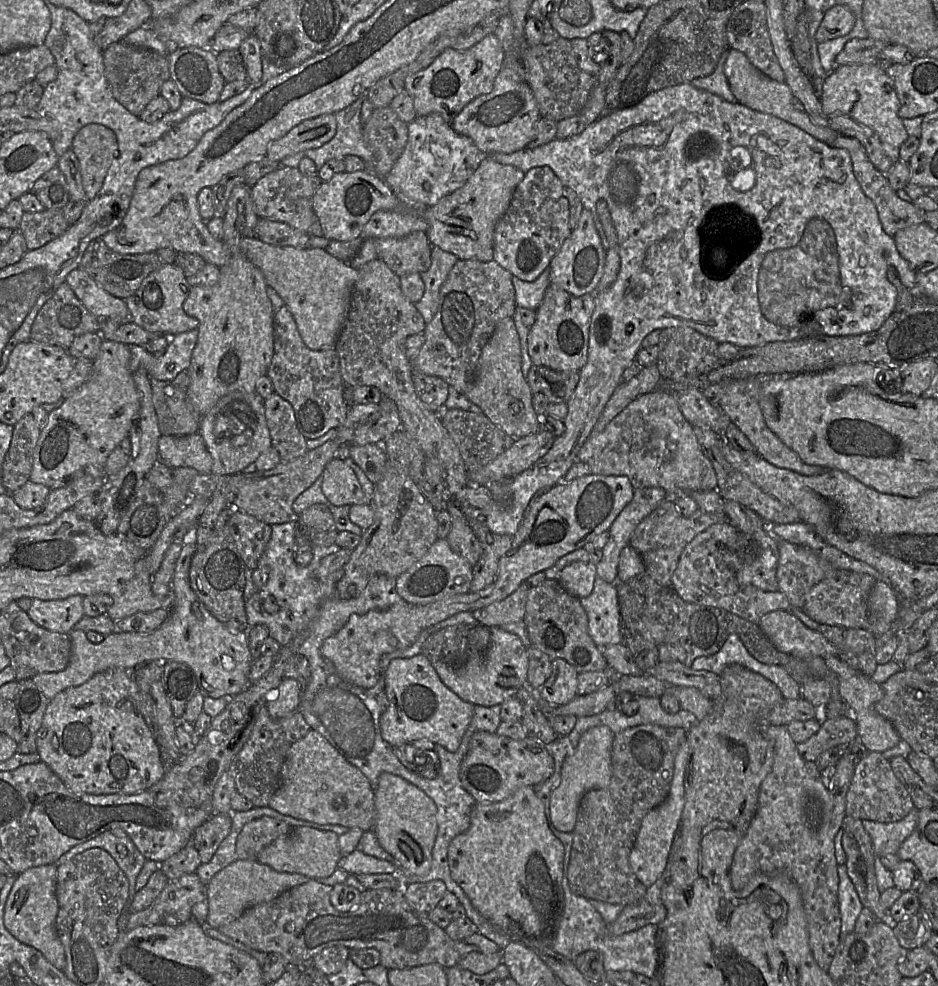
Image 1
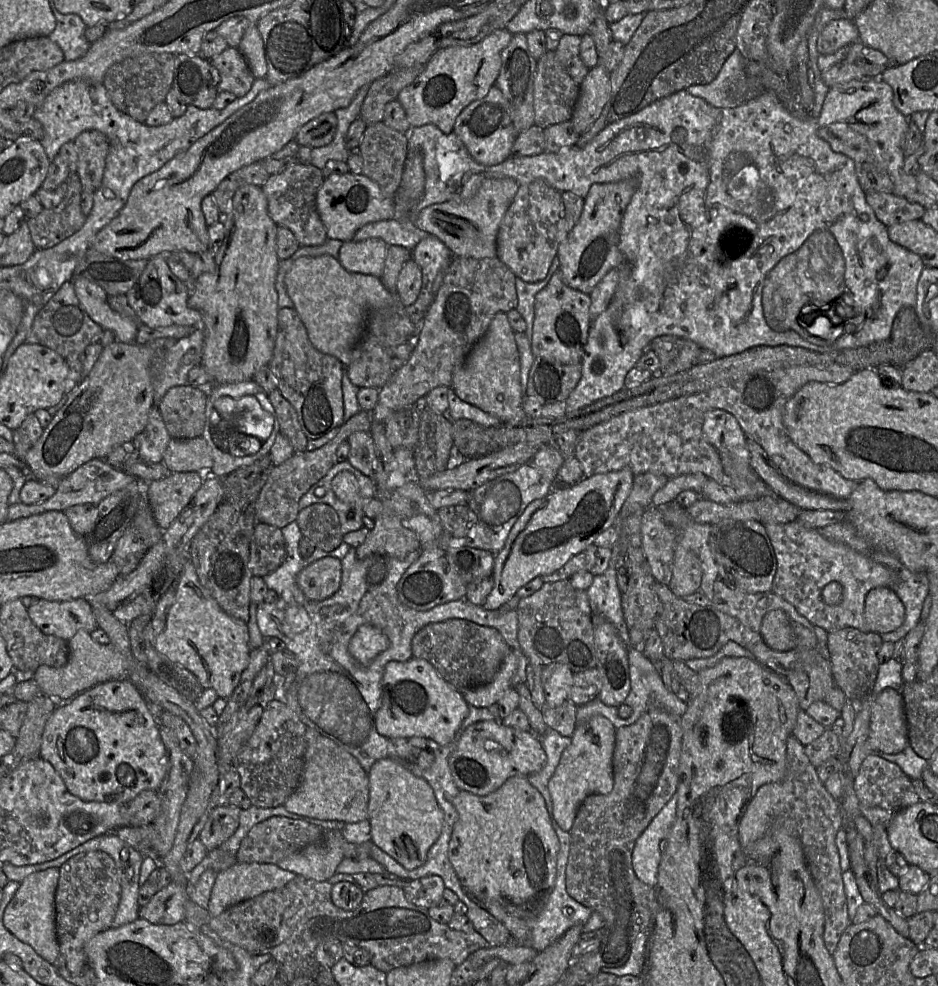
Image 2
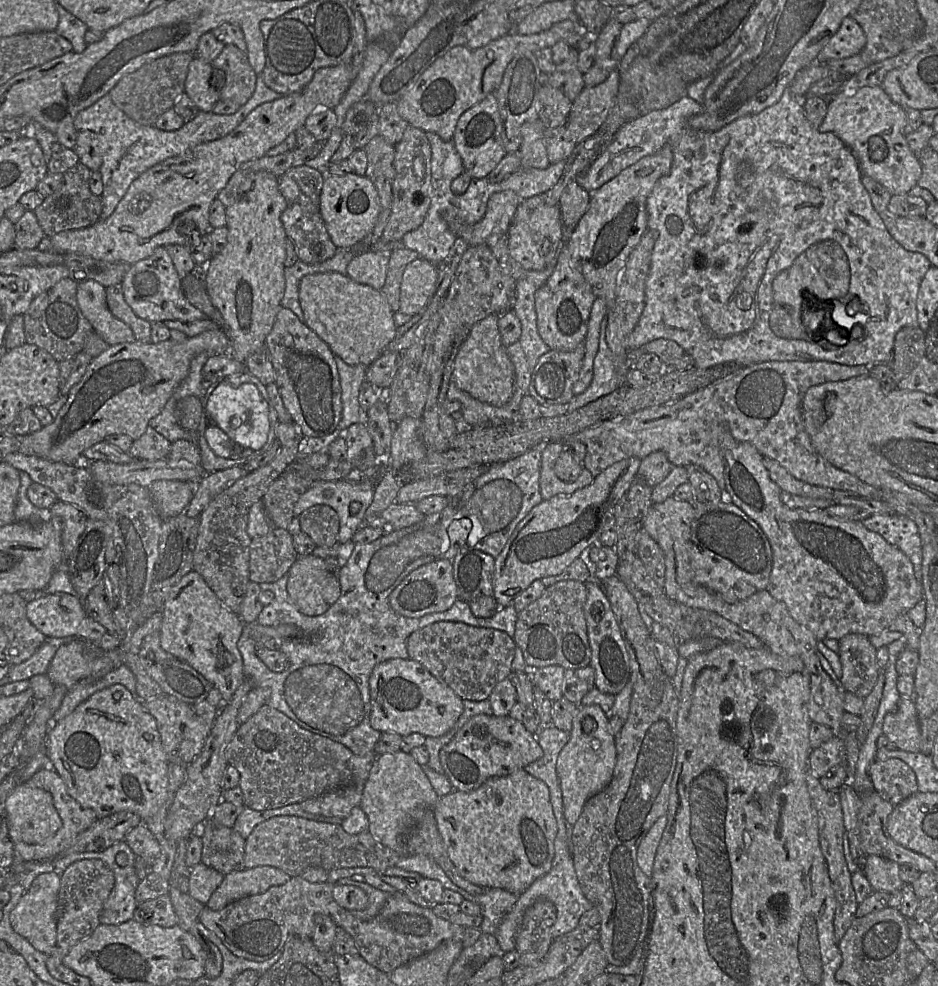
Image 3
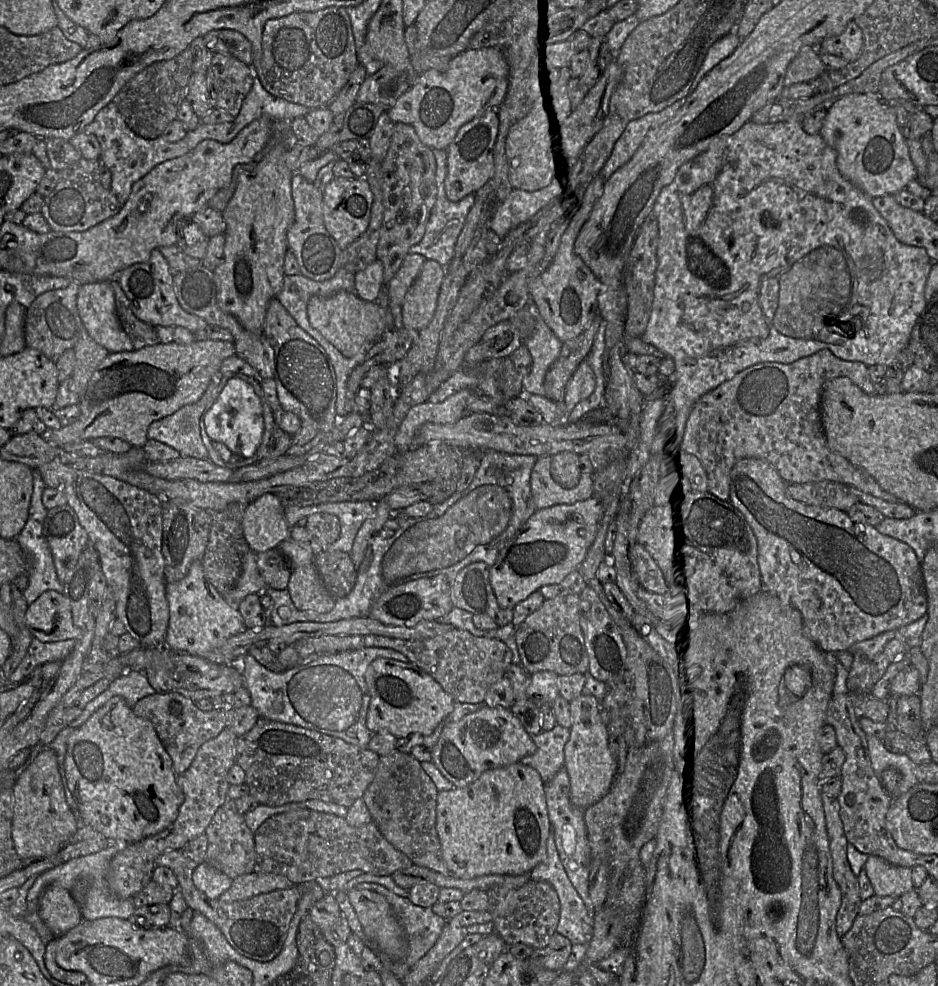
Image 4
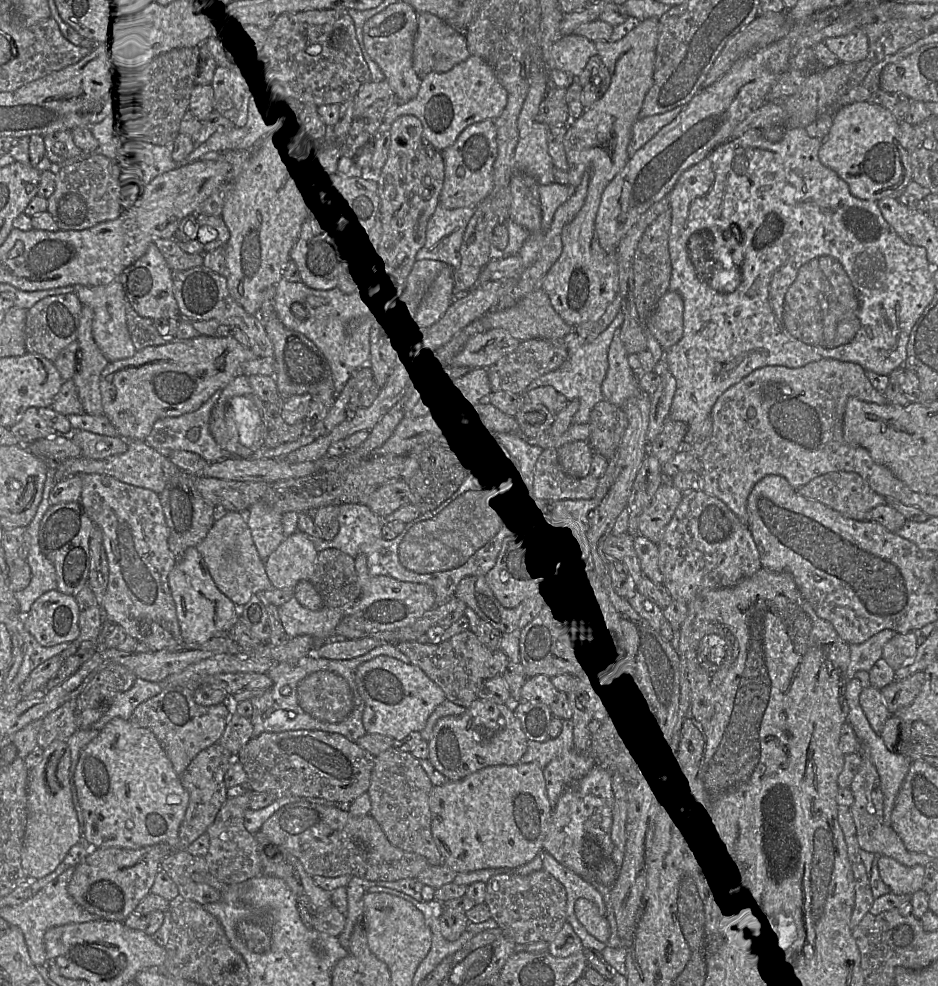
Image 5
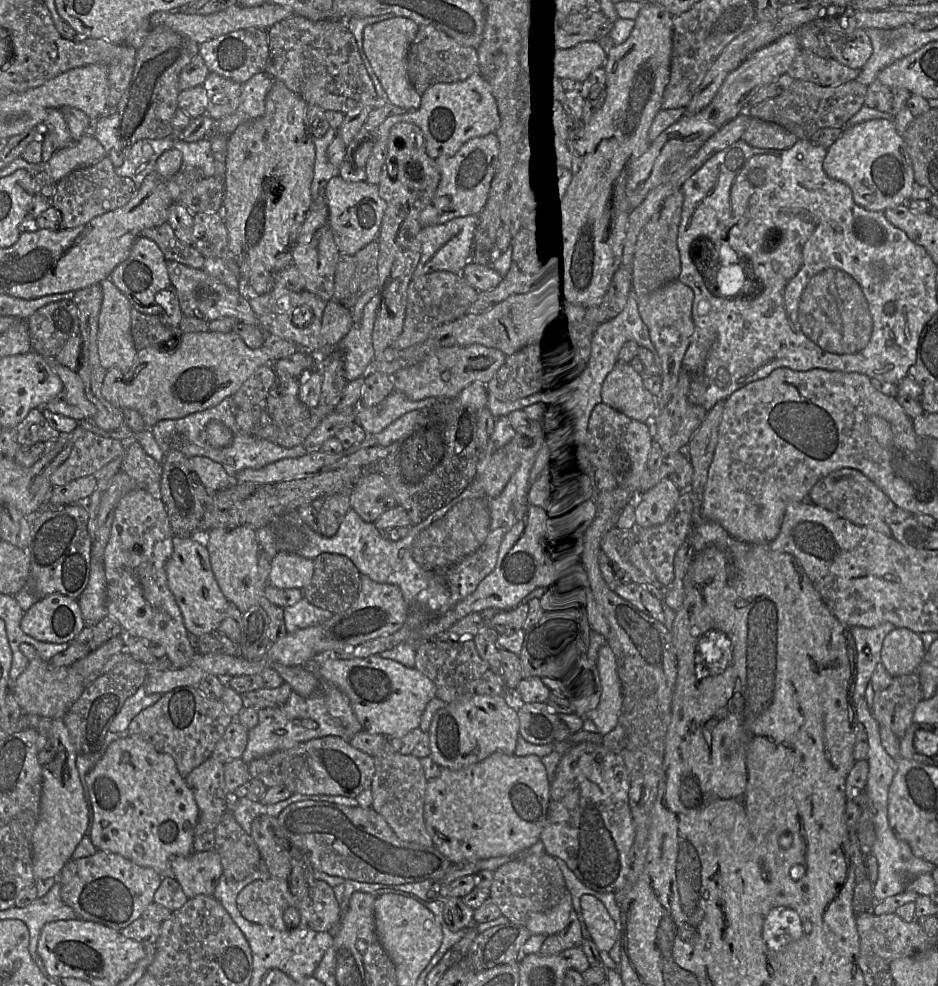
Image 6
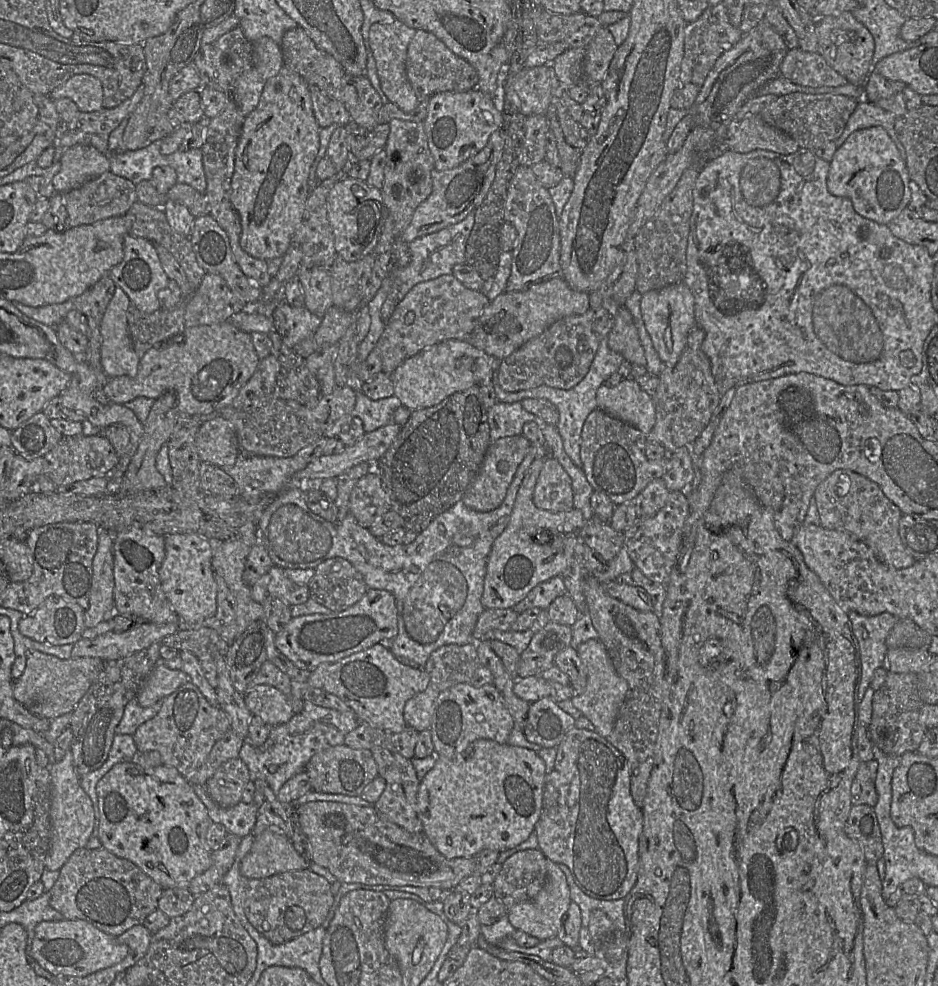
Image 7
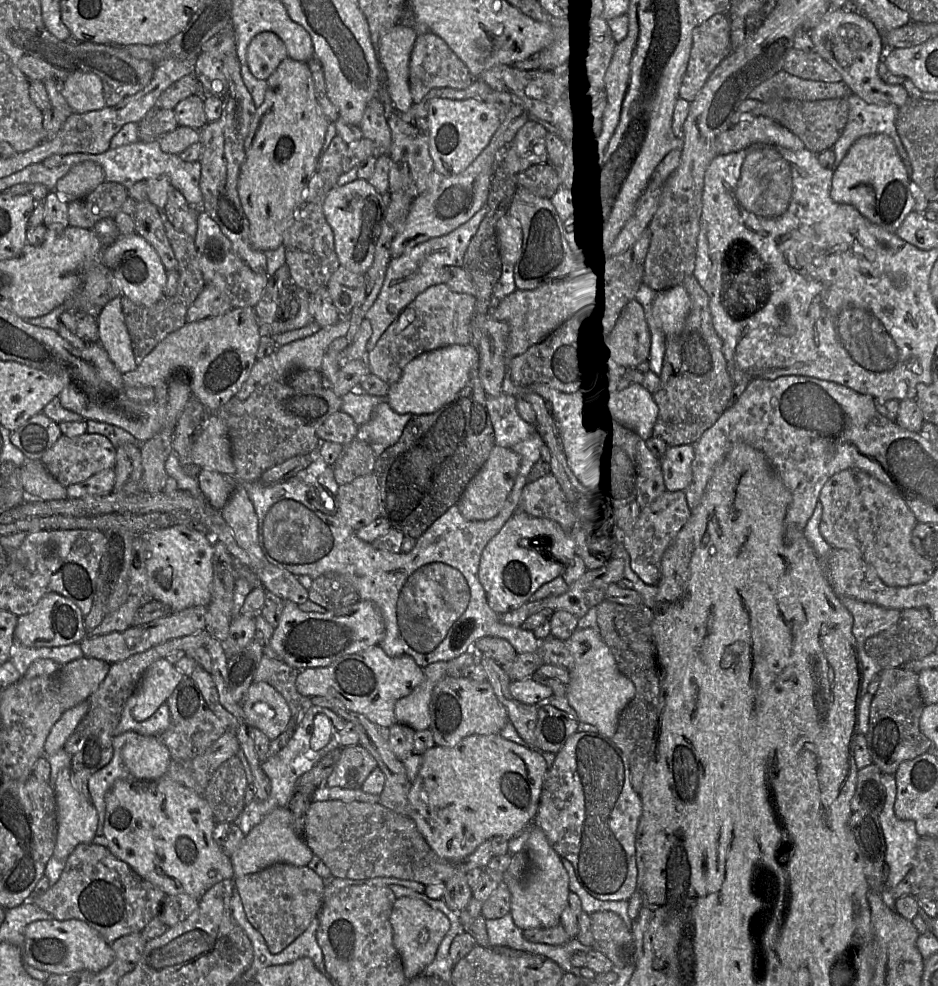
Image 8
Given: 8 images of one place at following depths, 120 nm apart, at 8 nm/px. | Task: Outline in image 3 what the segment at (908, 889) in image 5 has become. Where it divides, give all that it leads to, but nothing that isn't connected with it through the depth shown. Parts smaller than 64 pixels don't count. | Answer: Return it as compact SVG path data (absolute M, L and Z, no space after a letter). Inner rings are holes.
M869 855L864 860L862 871L874 891L889 894L900 892L905 884L899 876L900 865L877 855Z

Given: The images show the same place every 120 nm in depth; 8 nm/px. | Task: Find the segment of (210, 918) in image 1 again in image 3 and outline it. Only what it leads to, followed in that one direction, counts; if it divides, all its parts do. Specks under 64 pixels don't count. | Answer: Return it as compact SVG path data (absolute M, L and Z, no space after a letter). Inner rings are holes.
M257 866L232 871L224 876L222 883L213 892L206 906L211 910L223 909L241 898L261 894L272 886L278 886L291 879L283 870L272 866Z

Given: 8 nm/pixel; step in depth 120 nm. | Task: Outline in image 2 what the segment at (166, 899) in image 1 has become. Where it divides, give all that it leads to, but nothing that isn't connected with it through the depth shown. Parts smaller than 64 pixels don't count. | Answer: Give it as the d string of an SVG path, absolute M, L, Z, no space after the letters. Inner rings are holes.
M188 881L187 886L171 882L145 906L139 907L138 918L153 925L175 925L185 921L185 903L189 899L189 893Z

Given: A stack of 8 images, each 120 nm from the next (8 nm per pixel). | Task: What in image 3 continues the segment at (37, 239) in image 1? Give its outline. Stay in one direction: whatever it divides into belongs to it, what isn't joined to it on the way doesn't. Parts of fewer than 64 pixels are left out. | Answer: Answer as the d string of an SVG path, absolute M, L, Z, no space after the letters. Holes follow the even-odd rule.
M78 162L63 174L61 187L44 198L43 203L34 210L45 236L50 237L63 231L86 228L100 220L102 199L101 196L96 196L90 191L91 174L92 171L88 167Z

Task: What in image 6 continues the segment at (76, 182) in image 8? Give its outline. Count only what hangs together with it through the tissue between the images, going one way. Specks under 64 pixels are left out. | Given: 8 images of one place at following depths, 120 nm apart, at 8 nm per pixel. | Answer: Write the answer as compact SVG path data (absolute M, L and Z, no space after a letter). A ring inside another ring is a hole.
M86 134L68 147L56 150L44 169L57 183L73 170L96 164L107 155L98 140L92 134Z

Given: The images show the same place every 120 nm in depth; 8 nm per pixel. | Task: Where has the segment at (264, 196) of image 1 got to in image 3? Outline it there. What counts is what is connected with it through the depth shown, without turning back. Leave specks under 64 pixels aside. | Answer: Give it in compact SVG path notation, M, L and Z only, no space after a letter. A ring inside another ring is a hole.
M304 164L291 167L278 177L279 191L286 201L286 208L280 219L287 238L295 245L298 260L306 264L324 262L338 250L331 241L320 214L320 193L326 175Z

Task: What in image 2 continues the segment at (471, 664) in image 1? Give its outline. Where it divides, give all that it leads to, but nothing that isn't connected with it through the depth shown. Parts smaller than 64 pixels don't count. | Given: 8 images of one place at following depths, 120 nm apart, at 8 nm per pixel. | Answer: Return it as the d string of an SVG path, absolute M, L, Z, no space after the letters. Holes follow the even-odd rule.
M511 650L504 658L492 681L461 690L467 703L475 707L488 707L497 703L513 686L513 677L520 662L520 651Z

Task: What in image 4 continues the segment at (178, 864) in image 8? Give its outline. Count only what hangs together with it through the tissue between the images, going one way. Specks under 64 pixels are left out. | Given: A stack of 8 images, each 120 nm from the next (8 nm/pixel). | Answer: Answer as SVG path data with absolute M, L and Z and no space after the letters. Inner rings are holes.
M119 696L73 730L63 770L83 823L117 845L127 846L160 833L175 821L184 802L172 760L153 724L136 716Z

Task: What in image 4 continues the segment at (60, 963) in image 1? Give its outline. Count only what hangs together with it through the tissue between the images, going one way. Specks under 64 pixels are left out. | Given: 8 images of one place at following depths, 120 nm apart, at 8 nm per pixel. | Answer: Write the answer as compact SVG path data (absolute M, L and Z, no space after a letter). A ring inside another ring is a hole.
M60 886L47 887L39 898L39 915L55 938L82 922L80 906Z

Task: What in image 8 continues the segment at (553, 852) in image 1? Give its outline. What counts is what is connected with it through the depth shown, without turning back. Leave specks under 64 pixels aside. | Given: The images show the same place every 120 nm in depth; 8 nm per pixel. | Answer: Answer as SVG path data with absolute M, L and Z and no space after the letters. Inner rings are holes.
M473 734L454 747L434 746L422 755L421 767L408 793L409 817L439 857L463 859L483 842L494 837L508 841L528 824L533 824L546 770L546 761L540 751L506 740L500 734Z

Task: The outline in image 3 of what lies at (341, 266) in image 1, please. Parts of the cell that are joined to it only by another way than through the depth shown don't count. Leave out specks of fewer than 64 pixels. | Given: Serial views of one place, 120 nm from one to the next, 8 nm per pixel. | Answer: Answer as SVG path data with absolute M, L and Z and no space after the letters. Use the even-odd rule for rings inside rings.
M337 272L309 274L300 280L299 302L305 324L349 365L369 366L396 334L394 312L380 290Z

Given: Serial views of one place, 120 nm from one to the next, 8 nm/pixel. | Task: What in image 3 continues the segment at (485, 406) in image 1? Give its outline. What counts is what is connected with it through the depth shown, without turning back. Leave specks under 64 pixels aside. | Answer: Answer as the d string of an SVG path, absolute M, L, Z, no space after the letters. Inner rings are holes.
M499 314L488 315L474 324L459 348L454 360L451 381L471 397L501 407L507 404L515 389L515 368L501 342L498 329Z

